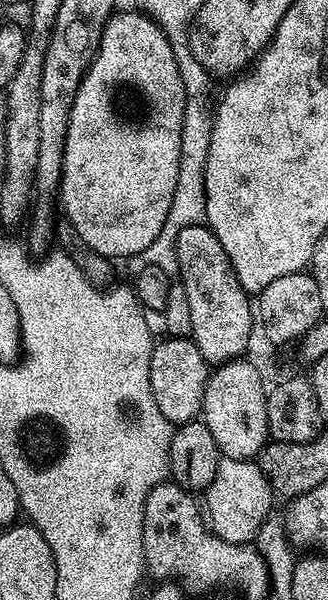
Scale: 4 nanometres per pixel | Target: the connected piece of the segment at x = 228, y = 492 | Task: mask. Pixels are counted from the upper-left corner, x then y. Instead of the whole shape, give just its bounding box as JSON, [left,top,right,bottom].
[205,456,273,545]

